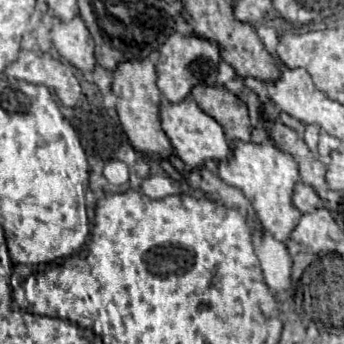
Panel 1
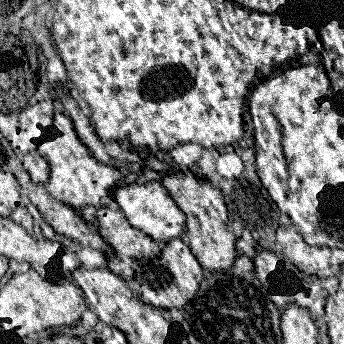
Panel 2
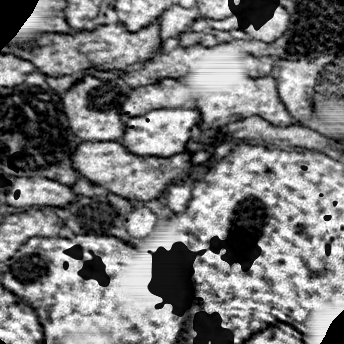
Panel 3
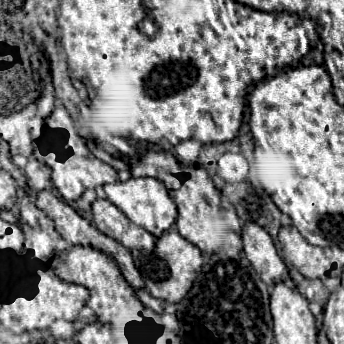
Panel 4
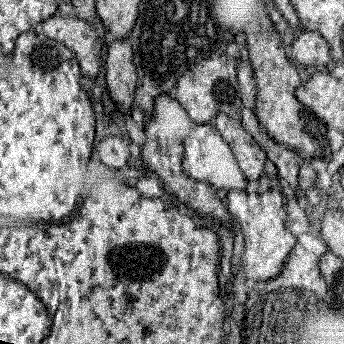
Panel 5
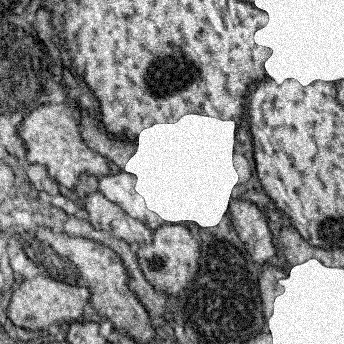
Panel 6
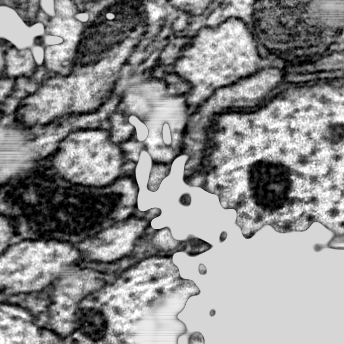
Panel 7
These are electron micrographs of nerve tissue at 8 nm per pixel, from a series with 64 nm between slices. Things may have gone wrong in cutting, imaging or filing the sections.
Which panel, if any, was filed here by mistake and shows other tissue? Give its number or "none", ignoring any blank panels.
none

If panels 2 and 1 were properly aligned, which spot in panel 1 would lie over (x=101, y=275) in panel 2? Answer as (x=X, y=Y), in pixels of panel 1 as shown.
(x=254, y=78)

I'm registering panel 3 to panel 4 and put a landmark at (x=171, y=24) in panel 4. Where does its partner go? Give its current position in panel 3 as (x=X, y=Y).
(x=290, y=261)

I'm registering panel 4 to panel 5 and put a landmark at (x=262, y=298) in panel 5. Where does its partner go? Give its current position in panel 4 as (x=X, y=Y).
(x=40, y=91)

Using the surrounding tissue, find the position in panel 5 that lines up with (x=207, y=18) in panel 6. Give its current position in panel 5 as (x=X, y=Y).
(x=80, y=300)

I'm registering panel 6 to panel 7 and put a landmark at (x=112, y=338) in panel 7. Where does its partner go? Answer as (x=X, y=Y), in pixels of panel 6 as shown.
(x=343, y=210)

